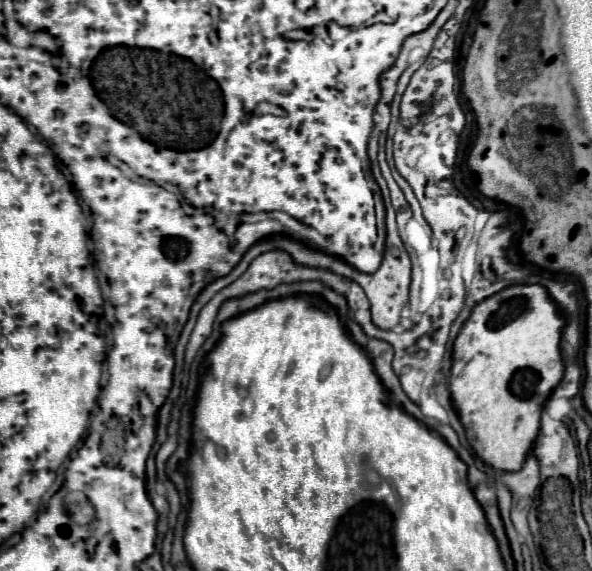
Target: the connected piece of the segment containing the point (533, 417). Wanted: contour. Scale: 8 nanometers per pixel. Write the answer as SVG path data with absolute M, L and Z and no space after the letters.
M512 285L478 303L454 341L450 369L450 397L464 425L468 443L476 455L490 467L500 471L518 471L526 461L536 433L540 429L540 413L544 401L562 381L564 365L560 357L560 335L566 319L556 309L540 285Z

